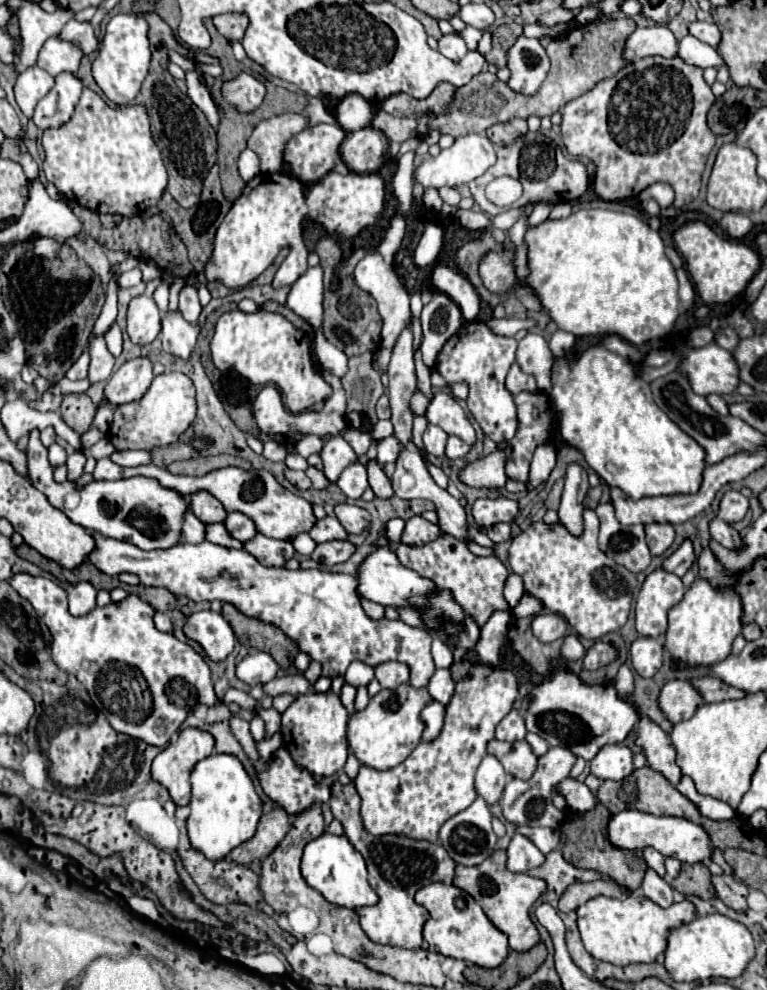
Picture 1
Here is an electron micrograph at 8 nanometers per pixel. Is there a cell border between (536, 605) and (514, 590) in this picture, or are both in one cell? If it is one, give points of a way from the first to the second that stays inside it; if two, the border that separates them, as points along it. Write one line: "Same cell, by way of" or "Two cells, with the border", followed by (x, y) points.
Two cells, with the border (510, 609), (514, 608), (514, 606), (518, 604), (518, 600), (520, 600), (520, 598), (522, 598), (522, 596), (525, 593)

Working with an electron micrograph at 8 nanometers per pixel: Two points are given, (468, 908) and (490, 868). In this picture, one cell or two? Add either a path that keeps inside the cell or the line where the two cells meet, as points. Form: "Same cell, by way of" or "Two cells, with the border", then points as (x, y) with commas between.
Two cells, with the border (453, 885), (468, 892), (478, 902), (488, 920), (500, 932), (506, 934), (511, 951)

